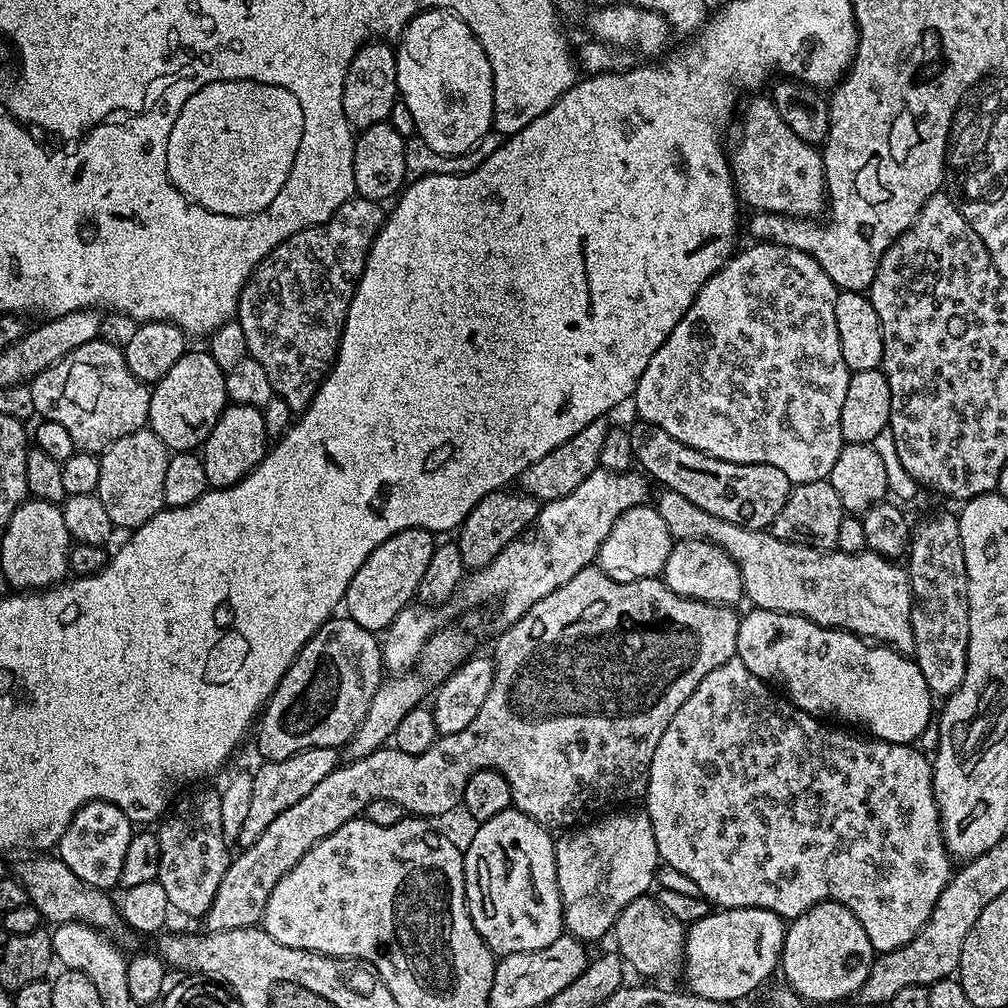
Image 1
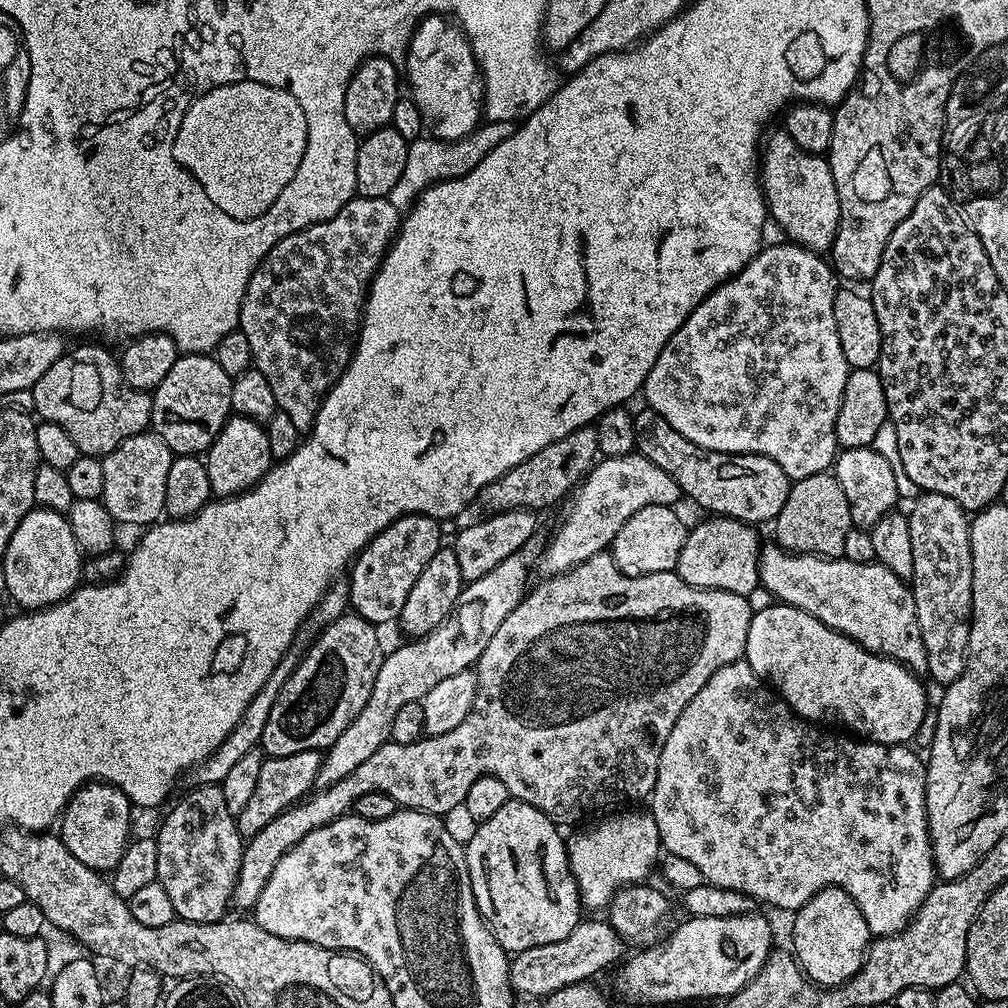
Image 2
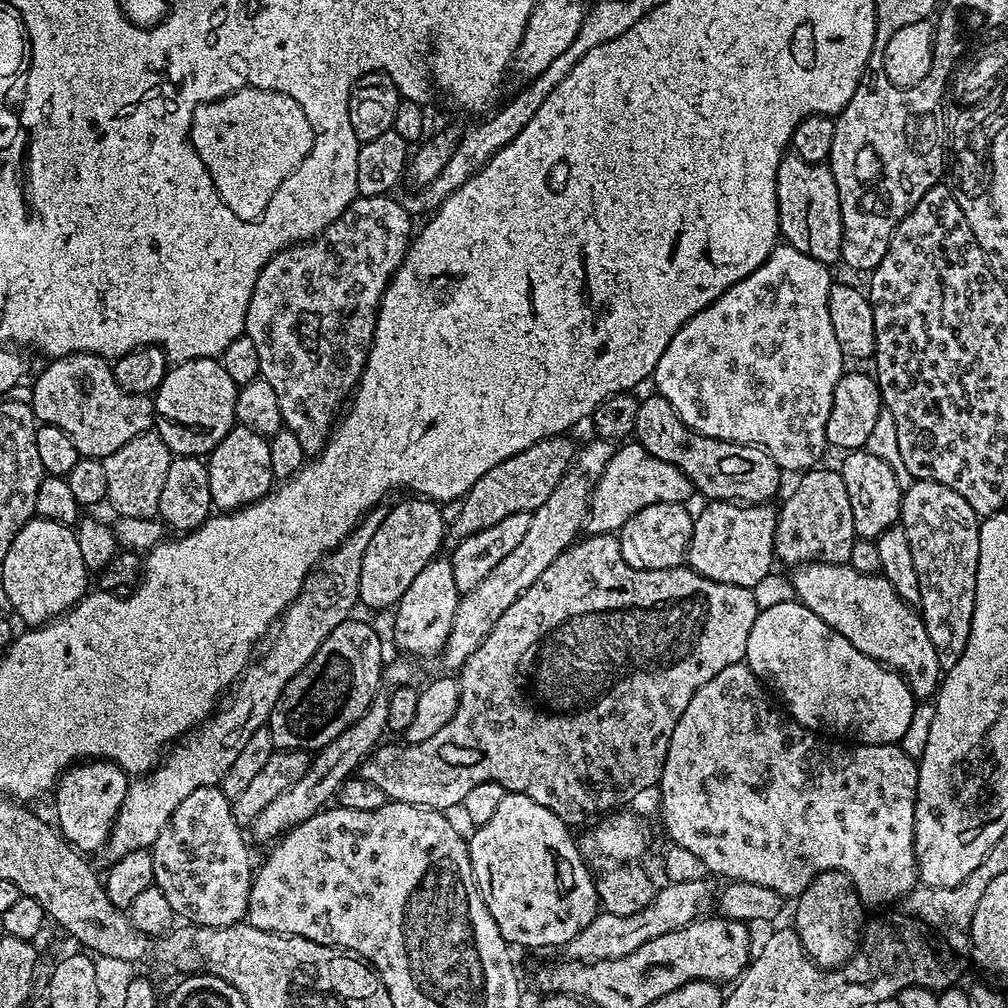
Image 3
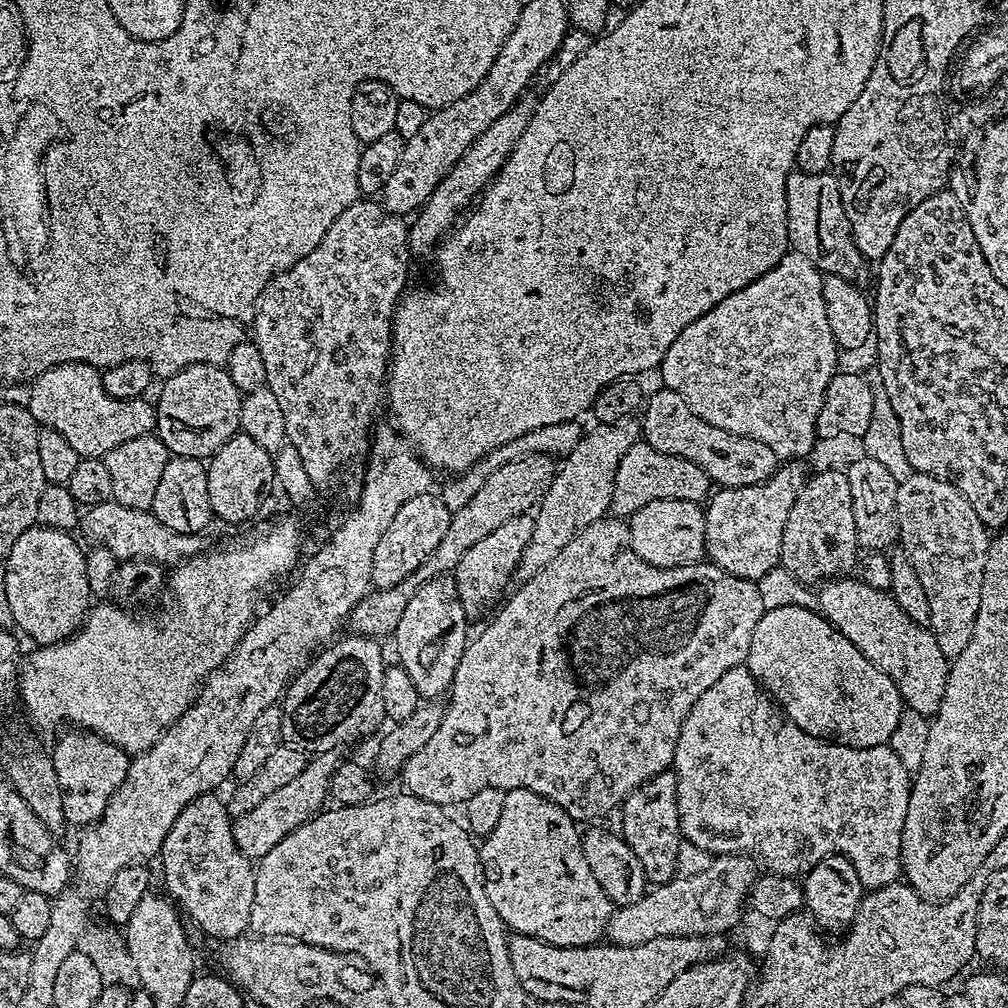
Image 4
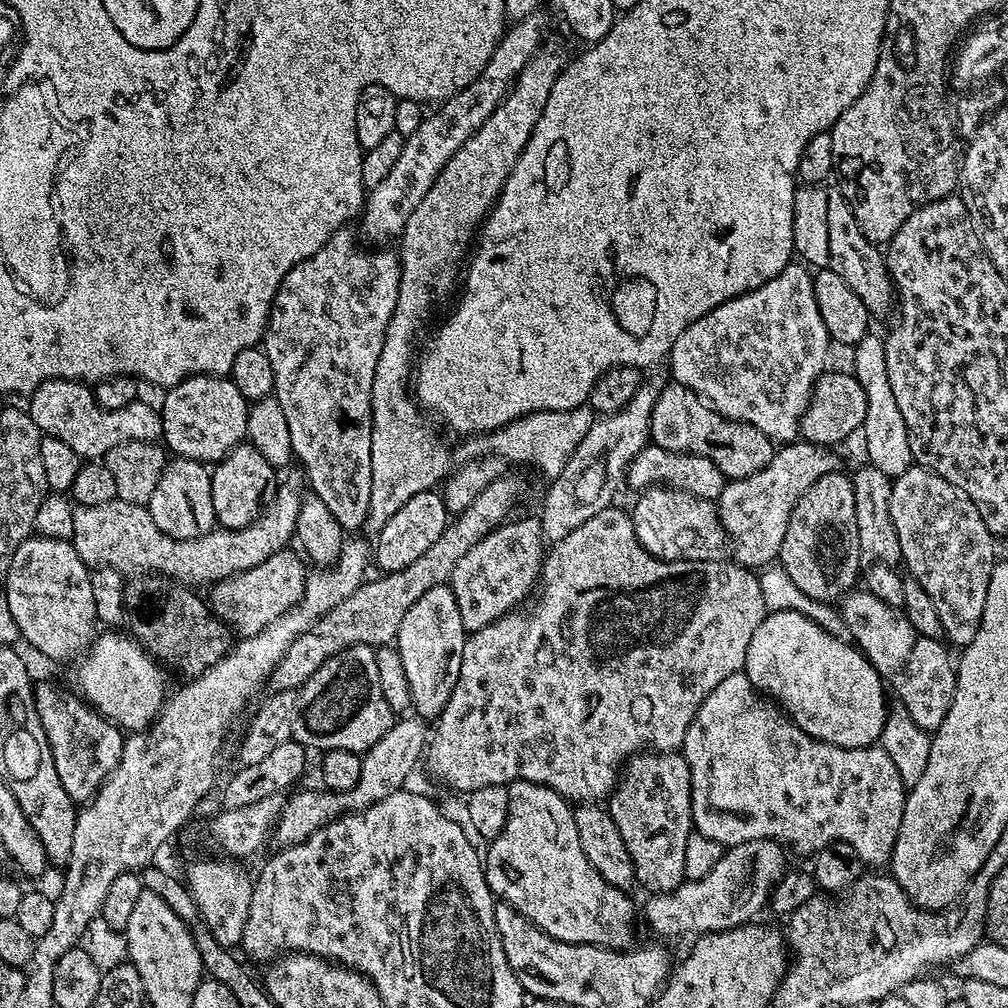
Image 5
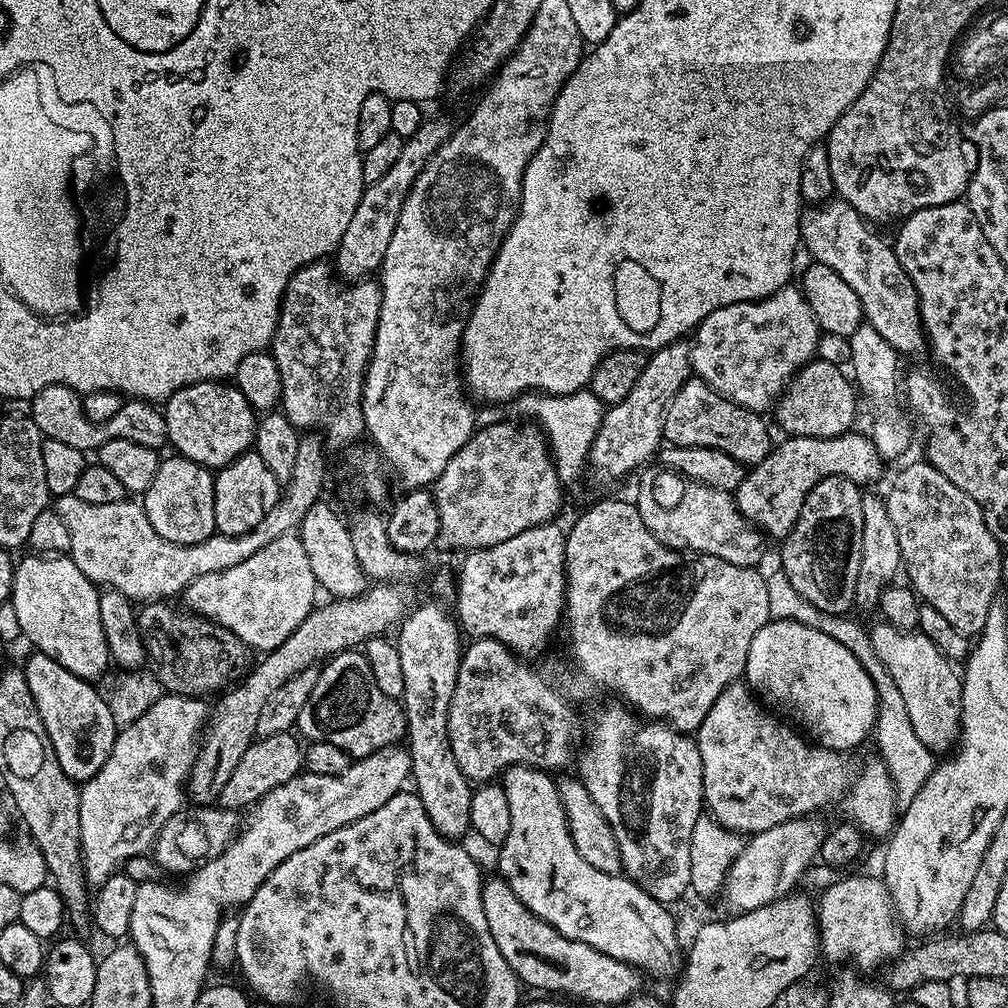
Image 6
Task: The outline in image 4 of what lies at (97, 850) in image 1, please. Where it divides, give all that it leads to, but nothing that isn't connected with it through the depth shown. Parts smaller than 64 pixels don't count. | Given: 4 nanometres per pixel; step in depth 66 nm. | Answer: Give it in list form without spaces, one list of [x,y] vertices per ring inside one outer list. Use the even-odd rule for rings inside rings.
[[[87,730],[64,732],[50,748],[58,786],[62,790],[62,810],[69,825],[87,826],[102,818],[110,798],[122,786],[128,773],[129,753],[123,752],[114,742]]]

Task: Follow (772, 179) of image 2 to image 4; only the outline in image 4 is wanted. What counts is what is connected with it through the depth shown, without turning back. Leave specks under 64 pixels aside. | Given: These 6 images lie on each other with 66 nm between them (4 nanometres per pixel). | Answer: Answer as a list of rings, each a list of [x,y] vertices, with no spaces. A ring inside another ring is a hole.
[[[831,171],[822,174],[791,172],[786,178],[786,210],[791,251],[802,254],[821,273],[855,281],[856,275],[866,267],[866,261],[852,237],[852,224],[844,209],[840,182],[835,175]]]

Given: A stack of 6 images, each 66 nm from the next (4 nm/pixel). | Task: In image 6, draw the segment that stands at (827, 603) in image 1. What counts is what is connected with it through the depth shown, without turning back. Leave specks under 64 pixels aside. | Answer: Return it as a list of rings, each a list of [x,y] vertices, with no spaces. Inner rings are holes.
[[[877,622],[876,625],[871,625],[870,635],[874,644],[874,654],[878,654],[878,659],[882,662],[882,666],[886,666],[890,678],[894,678],[898,691],[906,701],[906,710],[910,710],[910,722],[914,726],[914,734],[918,734],[919,740],[933,754],[951,753],[960,734],[960,711],[964,708],[962,676],[957,669],[956,672],[952,669],[955,668],[953,661],[946,659],[942,650],[938,650],[938,646],[934,646],[934,642],[930,642],[930,638],[926,638],[918,630],[905,630],[896,628],[892,624]]]

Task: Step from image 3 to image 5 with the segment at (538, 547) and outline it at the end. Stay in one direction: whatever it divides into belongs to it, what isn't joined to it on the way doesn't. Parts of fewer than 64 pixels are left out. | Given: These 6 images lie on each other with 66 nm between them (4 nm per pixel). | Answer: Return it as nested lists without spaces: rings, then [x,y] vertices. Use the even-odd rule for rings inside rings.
[[[648,376],[626,406],[616,413],[593,419],[590,430],[586,430],[582,442],[578,442],[574,454],[570,454],[566,466],[551,481],[544,498],[544,509],[538,513],[545,541],[566,538],[570,530],[578,530],[578,526],[594,518],[594,514],[602,514],[602,510],[613,507],[615,500],[612,499],[620,484],[622,488],[625,483],[630,462],[634,462],[636,455],[650,442],[650,416],[654,414],[654,402],[658,402],[658,394],[664,386],[663,379]]]

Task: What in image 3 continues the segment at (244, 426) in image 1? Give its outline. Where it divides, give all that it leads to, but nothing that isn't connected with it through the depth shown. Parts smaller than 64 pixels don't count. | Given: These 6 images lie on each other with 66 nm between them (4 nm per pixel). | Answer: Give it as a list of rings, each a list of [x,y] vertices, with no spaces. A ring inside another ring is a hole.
[[[233,426],[226,434],[226,438],[222,438],[222,442],[218,442],[218,446],[214,446],[214,450],[208,453],[206,463],[210,478],[212,507],[220,512],[234,512],[237,508],[244,508],[248,504],[258,502],[273,491],[274,477],[270,470],[270,446],[268,440],[254,434],[254,430]]]

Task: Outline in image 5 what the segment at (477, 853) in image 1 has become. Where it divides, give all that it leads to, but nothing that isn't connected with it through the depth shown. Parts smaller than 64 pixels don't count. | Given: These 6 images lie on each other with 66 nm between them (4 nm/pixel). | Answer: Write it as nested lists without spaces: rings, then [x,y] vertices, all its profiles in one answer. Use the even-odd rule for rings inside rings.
[[[513,780],[507,785],[510,794],[510,810],[502,834],[487,845],[488,856],[483,857],[484,877],[493,897],[509,904],[534,926],[546,934],[571,944],[598,944],[601,948],[624,950],[632,940],[632,900],[623,888],[610,886],[590,866],[578,838],[578,826],[573,805],[541,784],[526,780]]]

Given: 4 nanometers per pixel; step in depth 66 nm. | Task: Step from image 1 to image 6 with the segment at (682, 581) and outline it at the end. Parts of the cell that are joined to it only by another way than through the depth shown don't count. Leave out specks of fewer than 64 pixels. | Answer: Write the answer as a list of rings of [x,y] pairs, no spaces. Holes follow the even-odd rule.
[[[849,430],[840,436],[835,436],[829,440],[819,440],[809,436],[788,436],[784,441],[777,443],[772,451],[762,463],[755,465],[745,475],[745,478],[734,493],[734,499],[738,510],[744,516],[745,520],[756,525],[765,537],[777,536],[783,538],[788,535],[788,531],[798,522],[798,514],[802,514],[802,506],[810,494],[810,490],[822,478],[831,476],[841,476],[847,480],[852,480],[855,484],[867,486],[872,484],[880,476],[880,465],[882,459],[876,452],[875,446],[867,435],[859,436],[856,430]]]

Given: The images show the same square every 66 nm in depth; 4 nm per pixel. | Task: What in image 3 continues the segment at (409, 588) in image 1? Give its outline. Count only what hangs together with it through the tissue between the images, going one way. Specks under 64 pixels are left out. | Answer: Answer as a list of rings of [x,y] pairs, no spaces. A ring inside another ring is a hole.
[[[408,498],[390,507],[384,513],[384,521],[374,530],[366,554],[362,554],[359,603],[368,608],[396,606],[410,582],[422,572],[422,568],[438,556],[440,543],[446,540],[446,516],[440,513],[441,505],[427,498]]]

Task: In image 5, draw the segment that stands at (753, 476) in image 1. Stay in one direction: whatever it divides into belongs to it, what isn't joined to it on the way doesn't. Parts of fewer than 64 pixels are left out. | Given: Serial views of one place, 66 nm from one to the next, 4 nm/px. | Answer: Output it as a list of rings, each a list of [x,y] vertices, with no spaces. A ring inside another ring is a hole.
[[[675,382],[665,383],[658,394],[654,414],[650,416],[648,435],[651,443],[662,446],[662,450],[710,458],[728,480],[741,480],[750,474],[758,474],[770,462],[774,451],[774,441],[762,434],[758,426],[726,418],[694,390]]]

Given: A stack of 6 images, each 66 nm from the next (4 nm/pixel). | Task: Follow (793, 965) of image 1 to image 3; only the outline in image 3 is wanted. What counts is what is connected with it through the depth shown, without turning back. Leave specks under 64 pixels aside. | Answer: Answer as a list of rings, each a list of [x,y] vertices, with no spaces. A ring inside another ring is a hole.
[[[838,870],[819,872],[810,882],[810,886],[806,886],[806,890],[802,890],[802,894],[795,897],[794,904],[796,904],[794,927],[802,942],[805,954],[819,968],[825,970],[841,968],[856,952],[862,929],[866,924],[866,915],[864,916],[866,908],[865,905],[860,903],[860,895],[854,886],[854,882],[850,882],[850,878]]]

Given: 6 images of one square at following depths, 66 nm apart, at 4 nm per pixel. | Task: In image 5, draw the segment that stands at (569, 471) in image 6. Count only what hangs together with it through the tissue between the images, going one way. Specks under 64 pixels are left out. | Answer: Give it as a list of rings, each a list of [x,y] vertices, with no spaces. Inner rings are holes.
[[[588,406],[571,408],[565,412],[532,412],[529,416],[510,422],[505,428],[481,435],[479,440],[481,446],[488,451],[485,453],[501,461],[514,460],[520,464],[528,459],[544,460],[545,470],[549,472],[549,477],[554,478],[566,466],[570,454],[574,454],[586,430],[590,430],[593,419],[594,412]]]

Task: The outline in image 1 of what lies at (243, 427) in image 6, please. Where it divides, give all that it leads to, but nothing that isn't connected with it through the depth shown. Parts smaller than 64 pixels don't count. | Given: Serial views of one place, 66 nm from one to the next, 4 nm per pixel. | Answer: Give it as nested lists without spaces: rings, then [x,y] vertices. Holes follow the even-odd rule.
[[[188,350],[151,389],[148,424],[173,453],[191,452],[206,442],[229,403],[223,370],[206,350]]]

